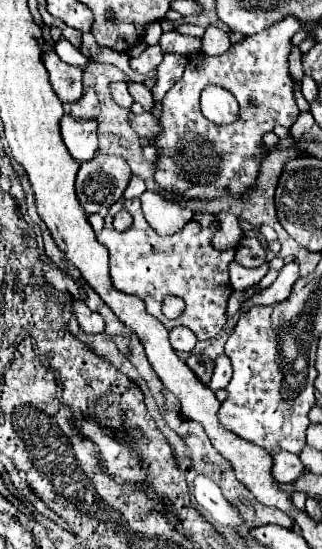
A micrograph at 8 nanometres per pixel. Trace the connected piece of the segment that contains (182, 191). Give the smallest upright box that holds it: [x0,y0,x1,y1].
[154,17,300,201]

